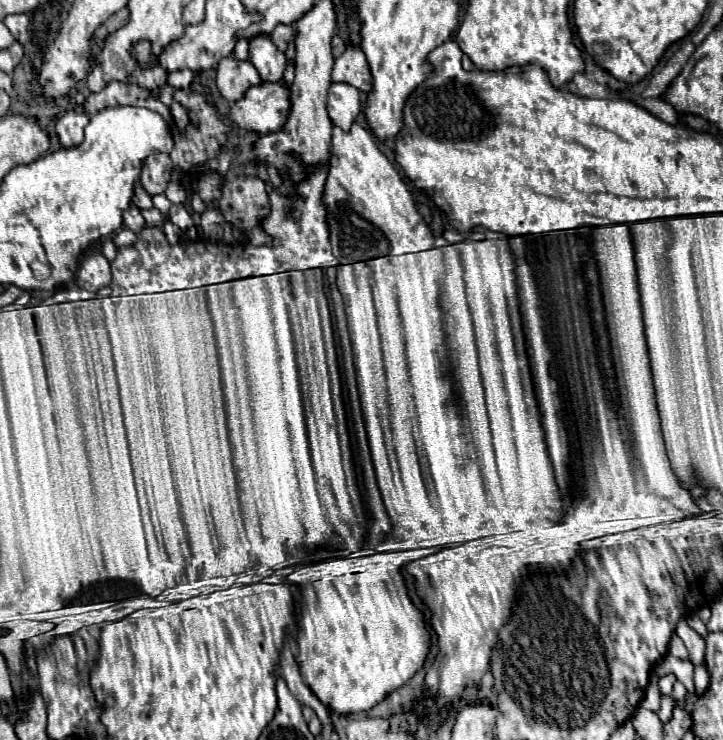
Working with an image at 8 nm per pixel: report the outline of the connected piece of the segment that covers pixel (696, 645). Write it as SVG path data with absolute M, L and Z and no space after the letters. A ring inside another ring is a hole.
M684 619L678 621L678 625L676 625L676 635L684 641L688 651L688 658L692 661L693 665L702 664L704 661L704 647L706 647L704 639L702 639L698 633L694 633Z

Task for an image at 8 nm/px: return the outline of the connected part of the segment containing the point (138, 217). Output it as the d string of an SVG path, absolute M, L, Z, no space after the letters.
M132 205L132 207L128 207L124 211L124 225L128 229L132 229L134 233L138 233L144 227L144 217L142 217L142 213L140 213L140 209L136 205Z

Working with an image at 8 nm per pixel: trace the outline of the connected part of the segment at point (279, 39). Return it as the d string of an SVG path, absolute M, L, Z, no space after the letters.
M278 25L278 27L272 31L270 37L272 37L272 41L276 43L276 47L278 47L280 51L286 51L292 35L294 35L294 27L292 27L292 25Z

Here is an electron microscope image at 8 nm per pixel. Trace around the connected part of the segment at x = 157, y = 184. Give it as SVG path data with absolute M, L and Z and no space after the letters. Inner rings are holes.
M158 153L156 157L148 157L148 161L144 163L140 183L146 189L146 193L150 197L154 197L154 195L160 195L166 191L166 187L170 183L170 175L172 175L170 157L166 153Z

